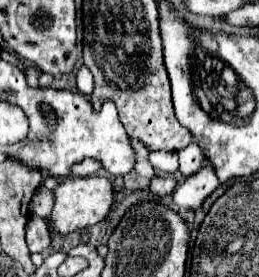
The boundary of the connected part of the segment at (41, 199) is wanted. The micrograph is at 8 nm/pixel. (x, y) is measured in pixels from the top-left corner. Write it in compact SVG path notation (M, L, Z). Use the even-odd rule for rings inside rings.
M39 188L37 194L33 196L31 204L29 204L29 212L45 218L45 216L49 216L51 208L53 208L53 192L47 188Z

